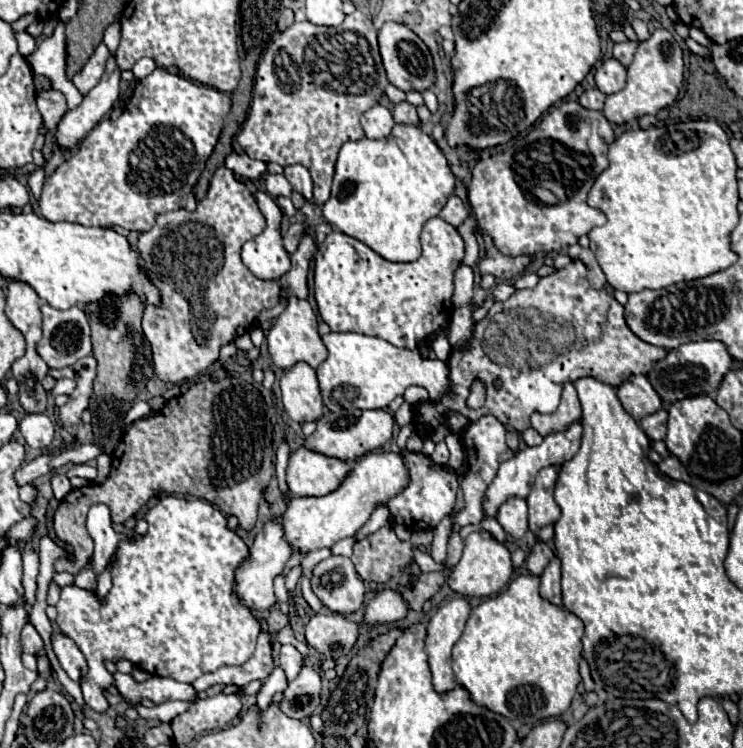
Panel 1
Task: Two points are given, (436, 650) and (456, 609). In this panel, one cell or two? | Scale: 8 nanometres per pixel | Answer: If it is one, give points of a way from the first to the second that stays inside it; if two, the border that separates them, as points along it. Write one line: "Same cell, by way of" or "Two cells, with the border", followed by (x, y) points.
Same cell, by way of (449, 632)

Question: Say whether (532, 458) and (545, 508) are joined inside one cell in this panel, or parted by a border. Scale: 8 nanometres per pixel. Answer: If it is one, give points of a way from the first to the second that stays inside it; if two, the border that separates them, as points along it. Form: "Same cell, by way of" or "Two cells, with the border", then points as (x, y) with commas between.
Two cells, with the border (526, 499), (529, 495), (530, 487), (533, 485), (533, 482), (535, 481), (535, 478), (537, 477), (539, 470), (542, 470), (547, 466), (560, 467)

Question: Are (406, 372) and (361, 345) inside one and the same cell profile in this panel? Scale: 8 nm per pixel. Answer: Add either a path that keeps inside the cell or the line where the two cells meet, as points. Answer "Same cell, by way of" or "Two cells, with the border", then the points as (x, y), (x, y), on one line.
Same cell, by way of (384, 360)

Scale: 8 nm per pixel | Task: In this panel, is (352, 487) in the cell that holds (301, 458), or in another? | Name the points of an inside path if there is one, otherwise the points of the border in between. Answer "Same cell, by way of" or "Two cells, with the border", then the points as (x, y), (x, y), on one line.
Two cells, with the border (293, 497), (321, 497), (334, 492), (351, 473), (352, 464)

